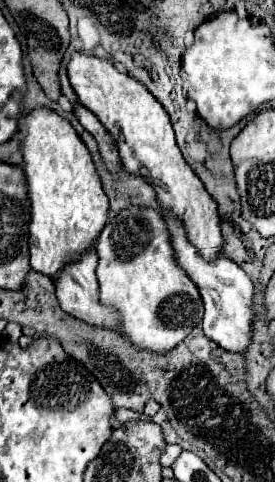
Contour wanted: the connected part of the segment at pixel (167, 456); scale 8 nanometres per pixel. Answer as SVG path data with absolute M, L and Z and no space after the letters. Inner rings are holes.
M165 444L165 450L163 450L161 458L159 458L161 466L169 466L177 458L179 452L181 452L181 446L179 444Z

